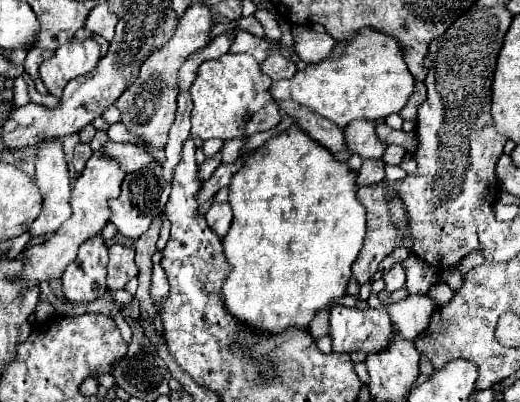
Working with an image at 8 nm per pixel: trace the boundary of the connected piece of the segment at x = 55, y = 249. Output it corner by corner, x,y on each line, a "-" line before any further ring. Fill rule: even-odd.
93,153
93,157
87,161
85,171
77,177
73,191
71,191
71,207
73,207
73,215
43,243
43,247
35,245
29,247
25,251
25,259
23,259
23,271
19,275
19,279
27,281
27,287
39,285
41,281
53,281
53,279
61,279
61,275
65,273
65,267
69,263
73,263
73,259
77,257
77,249
81,243
85,243
87,239
91,239
93,235
99,235
101,229
105,227
105,223
109,221
109,199
115,199
119,195
119,187
125,179
125,173
119,169
119,165
107,157
103,157
101,153

